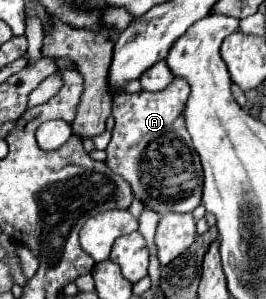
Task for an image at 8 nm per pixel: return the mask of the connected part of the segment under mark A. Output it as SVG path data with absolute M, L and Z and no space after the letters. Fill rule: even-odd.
M174 77L170 87L156 93L118 91L112 105L112 115L116 119L116 125L112 129L112 141L106 147L104 163L110 167L110 171L118 173L122 179L130 183L134 197L142 201L146 209L156 211L160 215L168 211L190 213L202 201L202 165L200 165L198 153L194 151L190 133L186 131L186 125L184 125L184 105L188 101L188 95L190 95L190 85L186 83L186 79Z

